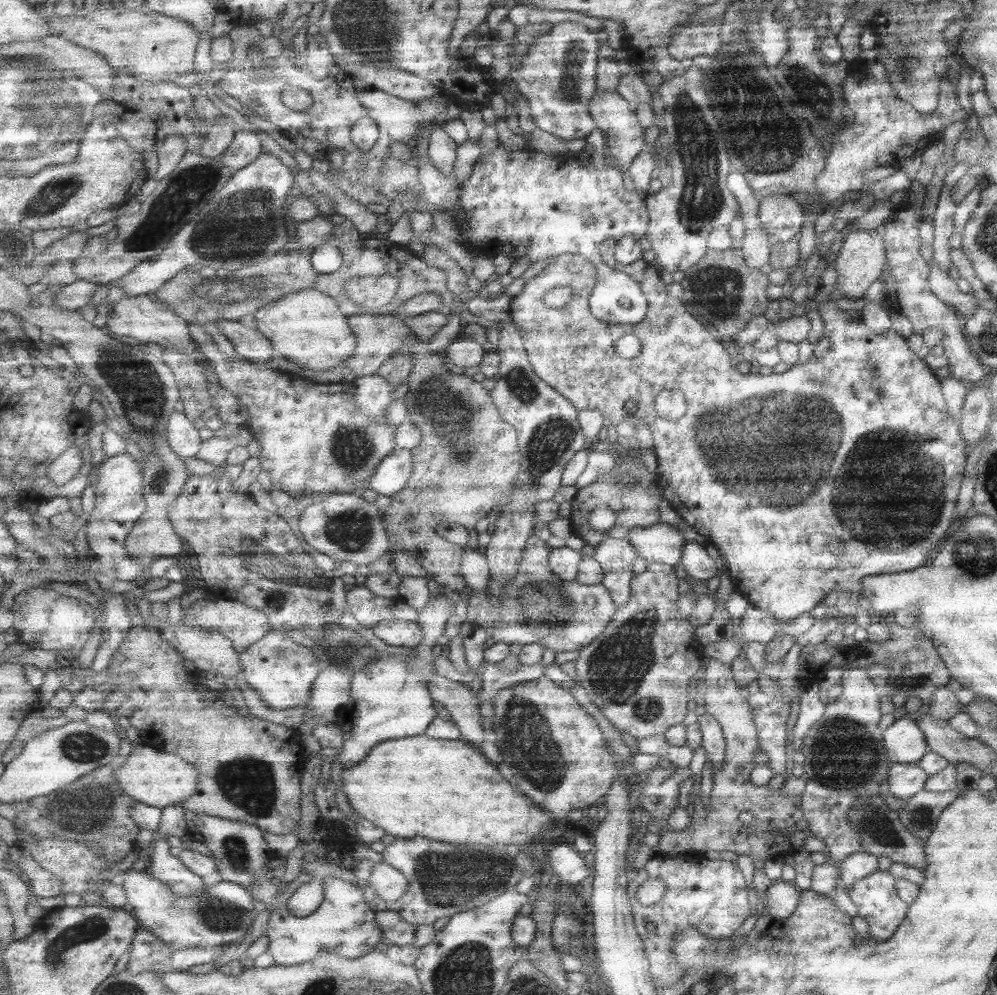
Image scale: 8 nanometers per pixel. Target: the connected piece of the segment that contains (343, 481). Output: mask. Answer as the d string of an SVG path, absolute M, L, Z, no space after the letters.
M191 324L191 336L199 344L203 356L209 358L209 364L215 366L215 372L219 374L223 388L231 390L235 396L243 400L249 414L247 428L255 434L255 440L261 446L261 456L259 456L261 468L269 474L273 484L279 484L283 492L291 496L351 492L353 488L365 486L371 480L371 476L375 476L379 464L383 464L387 456L391 456L391 452L395 450L397 426L389 426L385 416L369 418L359 410L355 382L337 382L337 386L311 384L305 378L277 372L271 370L269 366L259 368L257 364L251 364L247 360L237 360L241 356L235 356L235 360L231 360L231 356L223 354L221 348L215 344L211 332L207 332L201 326Z

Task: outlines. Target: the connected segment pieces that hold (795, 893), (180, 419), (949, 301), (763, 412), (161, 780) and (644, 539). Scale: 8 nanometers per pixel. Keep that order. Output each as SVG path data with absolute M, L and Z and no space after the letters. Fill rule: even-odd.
M771 882L765 890L765 914L773 916L773 920L785 920L795 912L799 902L799 890L791 882Z
M175 412L169 422L169 440L171 448L179 454L179 458L197 458L197 454L203 450L203 438L201 430L195 428L193 420L185 412Z
M929 260L927 264L929 264L929 278L927 278L929 292L933 296L937 296L947 308L955 310L957 316L967 320L971 316L971 312L977 308L977 300L973 296L959 292L957 282L953 278L949 278L947 272L943 268L939 268L933 260Z
M567 254L567 256L559 256L559 258L555 258L555 260L553 260L553 262L551 262L551 264L549 264L549 266L547 266L547 268L545 268L545 270L543 270L543 272L541 272L541 274L539 274L539 276L535 276L535 278L533 278L533 280L527 280L527 284L525 284L525 288L523 288L523 292L521 292L521 294L519 294L519 296L517 296L517 298L513 298L513 304L511 304L511 320L513 320L513 322L515 322L515 326L517 326L517 328L519 328L519 330L521 330L521 332L523 332L523 338L525 338L525 346L527 346L527 352L529 352L529 360L531 360L531 364L533 364L533 368L535 368L535 372L537 372L537 374L539 374L539 376L541 376L541 378L543 378L543 380L545 380L545 382L547 382L547 384L551 384L551 386L553 386L553 388L557 388L557 390L559 390L559 392L561 392L561 394L563 394L563 396L567 396L567 398L569 398L569 400L571 400L571 402L573 402L573 404L575 404L575 408L579 408L579 412L583 412L583 410L599 410L599 412L601 412L601 414L603 414L603 416L605 416L605 418L607 418L607 422L609 422L609 424L613 424L613 426L617 426L617 424L619 424L619 422L623 422L623 420L631 420L631 418L629 418L629 414L627 414L627 410L625 410L625 402L627 402L627 400L635 400L635 402L637 402L637 412L635 412L635 414L633 414L633 420L641 420L641 422L645 422L645 424L647 424L647 426L649 426L649 430L651 430L651 432L653 432L653 438L655 438L655 448L653 448L653 450L655 450L655 454L657 454L657 460L659 460L659 468L657 468L657 470L655 470L655 474L657 474L657 476L659 476L659 482L657 482L657 484L659 484L659 486L661 486L661 490L663 490L663 498L667 498L667 500L669 500L669 504L673 504L673 508L675 508L675 510L677 510L677 512L679 512L679 514L681 514L681 516L683 516L683 518L685 518L685 520L687 520L687 522L689 522L689 524L691 524L691 526L693 526L693 528L695 528L695 530L697 530L697 532L701 532L701 534L703 534L703 536L707 536L707 538L709 538L709 542L711 542L711 544L713 544L713 546L717 546L717 550L719 550L719 552L721 552L721 558L723 558L723 564L725 564L725 568L727 568L727 570L729 570L729 578L731 578L731 586L733 586L733 594L743 594L743 596L745 596L745 598L747 598L747 600L749 600L749 604L753 604L753 606L755 606L755 608L759 608L759 610L763 610L763 612L769 612L769 614L771 614L771 616L773 616L773 618L775 618L775 620L777 620L777 622L789 622L789 620L795 620L795 618L797 618L797 616L801 616L801 614L809 614L809 612L811 612L811 610L813 610L813 608L815 608L815 606L817 606L817 604L819 604L819 602L821 602L821 600L823 600L823 598L825 598L825 596L827 596L827 594L829 594L829 592L831 592L831 590L835 590L835 592L841 592L841 590L847 590L847 592L855 592L855 594L861 594L861 580L863 580L863 578L865 578L865 576L879 576L879 574L893 574L893 572L907 572L907 570L915 570L915 568L923 568L923 566L925 566L925 564L927 564L927 560L929 560L929 558L931 558L931 556L933 556L933 554L937 554L937 552L939 552L939 548L941 548L941 542L943 542L943 540L945 540L945 538L947 538L947 534L945 534L945 530L947 530L947 528L949 528L949 522L953 522L953 518L955 518L955 502L957 502L957 494L959 494L959 488L961 488L961 482L963 482L963 472L965 472L965 466L967 466L967 456L965 456L965 448L967 448L967 444L965 444L965 440L963 440L963 438L961 438L961 434L959 434L959 426L957 426L957 424L955 424L955 422L953 422L953 418L947 418L947 420L945 420L945 422L939 422L939 424L937 424L937 426L933 426L933 428L929 428L929 426L927 426L927 424L925 424L925 418L923 418L923 416L925 416L925 410L927 410L927 408L935 408L935 410L939 410L939 412L941 412L941 414L945 414L945 412L947 412L947 408L945 408L945 398L943 398L943 394L941 394L941 380L937 380L937 378L935 378L935 374L933 374L933 370L931 370L931 368L929 368L929 366L927 366L927 364L925 364L925 362L923 362L923 360L919 360L919 358L917 358L917 356L915 356L915 354L913 354L913 352L911 352L911 350L909 350L909 346L907 346L907 342L905 342L905 338L903 338L903 336L897 336L897 334L895 334L895 332L893 332L893 330L887 330L887 332L885 332L885 334L879 334L879 336L875 336L875 334L873 334L873 332L871 332L871 330L867 330L867 328L865 328L865 326L863 326L863 324L861 324L861 322L857 322L857 320L851 320L851 318L849 318L849 314L841 314L841 310L839 310L839 308L837 308L837 306L835 306L835 300L829 300L829 302L823 302L823 304L819 304L819 306L817 306L817 308L815 308L815 312L817 312L817 314L819 314L819 318L821 318L821 322L823 322L823 336L821 336L821 338L819 338L819 340L817 340L817 344L815 344L815 346L813 346L813 354L811 354L811 358L809 358L809 360L803 360L803 364L795 364L795 366L791 366L791 368L787 368L787 370L785 370L785 372L783 372L783 374L767 374L767 376L761 376L761 374L739 374L739 372L737 372L737 370L735 370L735 368L731 368L731 364L729 364L729 360L731 360L731 356L733 356L733 354L731 354L731 350L729 350L729 346L727 346L727 344L723 344L723 342L721 342L721 340L717 340L717 338L715 338L715 334L713 334L713 330L709 330L709 328L707 328L707 326L705 326L705 324L701 324L701 322L699 322L699 320L697 320L697 318L695 318L695 316L693 316L693 314L691 314L691 310L687 310L687 308L685 308L685 304L683 304L683 302L681 302L681 300L679 300L679 298L675 298L675 296L669 296L669 294L667 294L667 288L669 288L669 286L667 286L667 284L665 284L665 282L663 282L663 280L661 280L661 276L659 276L659 272L657 272L657 266L649 266L649 262L647 262L647 260L639 260L639 262L635 262L635 264L629 264L629 266L625 266L625 274L631 274L631 276L633 276L633 278L635 278L635 280L637 280L637 282L639 282L639 284L641 284L641 288L643 288L643 292L645 292L645 294L647 294L647 298L649 298L649 314L647 314L647 320L645 320L645 322L647 322L647 326L643 326L643 324L623 324L623 326L611 326L611 324L603 324L603 322L601 322L601 320L599 320L599 318L595 318L595 316L593 316L593 314L591 314L591 310L589 310L589 298L591 298L591 294L593 294L593 288L595 288L595 282L597 282L597 270L599 270L599 268L597 268L597 266L595 266L595 264L593 264L593 262L587 262L587 260L585 260L585 258L581 258L581 256L571 256L571 254ZM555 288L573 288L573 290L575 290L575 300L571 300L571 302L569 302L569 304L571 304L571 308L567 308L567 306L565 306L565 308L561 308L561 310L553 310L553 308L549 308L549 306L547 306L547 302L545 302L545 300L543 300L543 296L547 296L547 294L549 294L549 292L551 292L551 290L555 290ZM635 338L637 338L637 342L639 342L639 344L641 344L641 348L643 348L643 352L641 352L641 348L639 348L639 352L637 352L637 356L633 356L633 358L625 358L625 356L623 356L623 354L621 354L621 350L619 350L619 346L621 346L621 344L623 344L623 346L629 346L629 348L627 348L627 350L629 350L629 354L631 354L631 350L633 350L633 346L637 346L637 342L633 342L633 340L635 340ZM671 388L679 388L679 390L681 390L681 392L683 392L683 394L685 394L685 396L687 396L687 404L689 404L689 412L687 412L687 414L685 414L685 416L683 416L683 418L681 418L681 420L677 420L677 422L667 422L667 420L663 420L663 418L661 418L661 416L659 416L659 414L657 414L657 408L655 408L655 400L657 400L657 394L661 394L661 392L663 392L663 390L671 390ZM777 462L779 462L779 472L785 472L785 474L787 474L787 476L795 476L795 478L797 478L797 480L801 480L801 484L799 484L799 482L793 482L793 484L797 484L797 486L793 486L793 488L791 488L791 490L777 490ZM811 532L827 532L827 534L833 534L833 536L837 536L837 538L841 538L841 542L843 542L843 546L841 546L841 568L833 568L833 566L835 566L835 564L833 564L833 556L831 556L831 554L827 554L827 558L825 558L825 560L829 560L829 562L825 562L825 564L821 564L821 556L825 556L825 554L813 554L813 552L809 552L809 546L807 546L807 536L809 536L809 534L811 534Z
M135 746L133 752L123 758L119 766L115 766L115 774L123 794L131 796L139 804L161 810L171 808L175 804L183 804L185 800L195 796L199 784L199 770L195 764L187 762L177 754L169 754L153 746Z
M657 522L649 528L635 528L631 530L629 540L645 562L671 566L683 562L683 552L689 544L681 528L667 522Z

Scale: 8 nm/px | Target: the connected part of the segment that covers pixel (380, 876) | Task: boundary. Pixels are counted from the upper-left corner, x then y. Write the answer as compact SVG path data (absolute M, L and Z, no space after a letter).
M387 862L373 864L373 874L367 880L367 884L373 888L373 892L381 900L387 900L387 902L401 900L403 896L407 896L409 888L411 888L411 880Z

